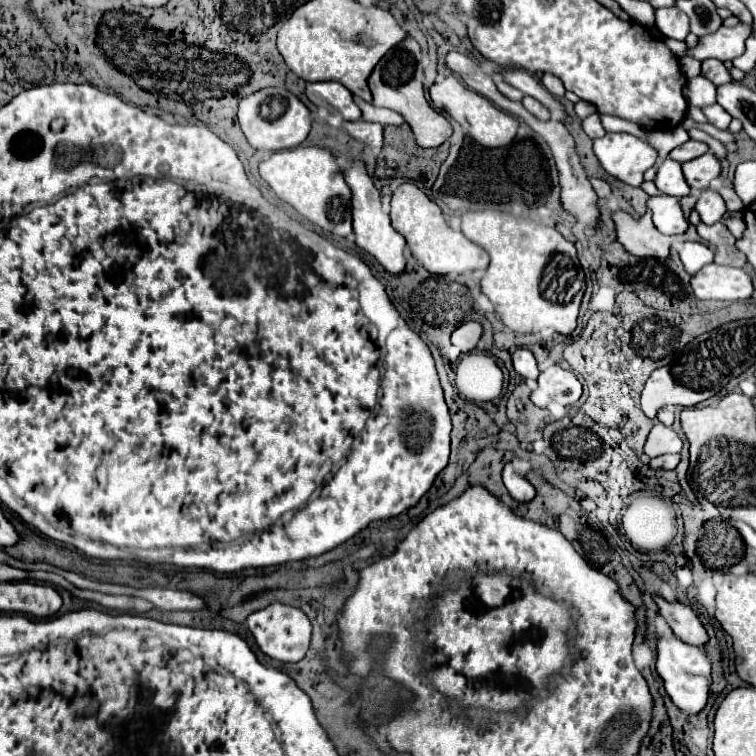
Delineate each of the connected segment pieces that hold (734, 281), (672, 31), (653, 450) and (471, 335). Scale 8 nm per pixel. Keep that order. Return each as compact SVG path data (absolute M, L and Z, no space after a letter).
M708 264L694 278L692 288L696 298L700 300L730 300L730 302L746 302L752 298L752 282L750 276L732 266Z
M658 8L656 10L656 28L666 36L684 42L690 34L688 30L688 18L684 12L676 8Z
M660 422L652 428L652 432L646 440L646 446L644 446L644 452L650 458L662 456L662 454L674 454L680 450L682 450L682 440L678 438L678 434Z
M466 322L452 332L452 344L458 346L462 350L462 354L468 354L476 348L480 334L482 334L482 326L478 322Z

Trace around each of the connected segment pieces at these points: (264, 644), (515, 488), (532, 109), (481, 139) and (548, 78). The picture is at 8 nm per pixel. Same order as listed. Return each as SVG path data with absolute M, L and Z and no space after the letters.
M272 604L264 610L258 610L246 618L248 630L254 634L260 650L278 662L300 662L310 646L312 626L306 614L294 606L286 604Z
M506 464L506 468L504 468L504 486L508 488L510 496L516 502L522 502L522 504L534 500L534 496L536 496L534 486L524 476L520 476L520 474L514 472L512 464Z
M524 96L522 106L524 106L532 116L536 116L536 118L540 118L540 120L548 120L548 118L550 118L550 112L548 112L540 102L536 102L536 100L530 98L530 96Z
M448 76L446 80L442 80L440 84L432 84L430 86L430 100L432 104L446 112L448 116L452 116L458 124L462 124L468 132L468 136L484 146L484 148L502 148L502 146L510 146L514 142L516 130L518 130L518 120L506 112L502 112L500 108L496 108L492 102L488 102L484 96L468 90L462 86L462 82L456 76Z
M544 74L544 76L542 76L542 84L544 84L544 88L546 88L550 94L554 94L554 96L558 96L558 98L562 98L562 96L566 94L560 78L556 78L556 76L552 76L552 74Z

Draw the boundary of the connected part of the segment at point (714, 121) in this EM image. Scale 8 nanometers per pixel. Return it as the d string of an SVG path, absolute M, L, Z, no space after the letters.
M712 104L712 106L704 108L702 112L706 114L708 124L712 124L712 126L716 126L716 128L720 128L720 130L726 130L728 124L730 124L730 120L732 120L732 116L730 116L720 104Z

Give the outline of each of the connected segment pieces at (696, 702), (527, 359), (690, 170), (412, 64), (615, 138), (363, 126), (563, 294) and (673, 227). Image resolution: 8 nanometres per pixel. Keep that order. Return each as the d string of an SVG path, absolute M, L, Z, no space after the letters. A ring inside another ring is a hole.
M656 634L656 652L658 652L656 672L664 680L664 688L672 702L686 714L700 712L708 700L708 688L712 684L710 662L706 658L704 648L686 644L674 636L670 638L664 634Z
M518 348L514 354L512 354L512 362L514 362L514 370L522 376L522 378L532 378L536 380L538 378L538 366L536 366L536 358L530 350L526 348Z
M708 152L708 154L692 160L692 162L684 162L682 172L684 172L684 178L686 178L688 186L694 192L702 192L720 174L720 162L714 154Z
M408 36L404 42L400 42L396 48L392 48L382 58L382 62L374 68L372 76L368 78L368 86L374 96L374 106L390 108L390 110L396 110L398 114L404 116L404 120L408 122L408 126L414 132L418 146L438 148L444 140L450 138L452 126L440 112L436 112L434 108L428 106L428 102L424 98L422 78L424 76L422 76L422 68L420 68L420 46L414 38Z
M592 114L592 116L588 116L586 120L583 120L582 128L592 140L596 138L596 140L594 140L594 154L596 154L596 158L600 160L602 168L604 168L610 176L614 176L614 178L618 178L620 182L630 184L630 186L642 186L642 182L644 182L644 172L646 172L648 168L652 168L654 162L656 162L656 150L654 150L648 142L644 142L644 140L632 136L632 134L610 134L610 132L606 132L606 130L602 128L602 124L600 124L600 116L598 116L598 114Z
M356 120L356 122L344 122L342 128L356 138L362 144L368 144L372 148L380 148L382 146L382 126L380 124L372 124L372 122L364 122L364 120Z
M482 210L482 212L464 214L462 232L468 240L482 246L490 254L490 266L480 286L482 286L482 292L494 304L494 310L500 316L500 320L506 324L506 328L514 332L522 332L522 334L538 332L542 328L552 328L564 336L570 336L574 332L580 300L586 288L584 272L580 266L580 270L572 274L572 270L566 270L564 266L566 258L560 256L560 254L568 254L568 258L576 258L574 244L570 244L558 230L550 226L544 226L526 218L514 218L498 210ZM580 290L582 294L578 294ZM574 294L576 298L572 298ZM554 302L556 304L568 302L568 304L556 306Z
M654 196L648 200L648 208L654 216L654 226L662 234L684 234L688 230L688 222L682 216L678 198L672 196Z

